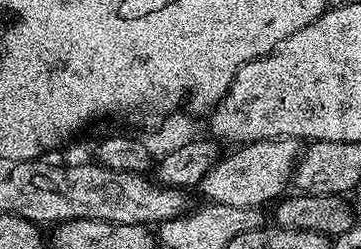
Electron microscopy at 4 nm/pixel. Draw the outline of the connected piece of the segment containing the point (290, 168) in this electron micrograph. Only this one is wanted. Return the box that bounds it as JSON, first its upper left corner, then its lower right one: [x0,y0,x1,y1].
[201,138,301,208]

